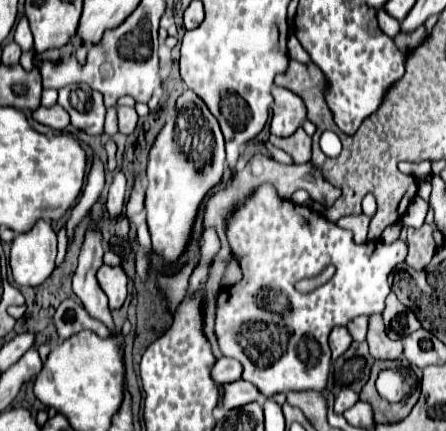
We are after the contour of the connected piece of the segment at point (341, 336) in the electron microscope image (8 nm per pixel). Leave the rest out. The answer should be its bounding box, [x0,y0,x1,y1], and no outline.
[330,328,352,360]

